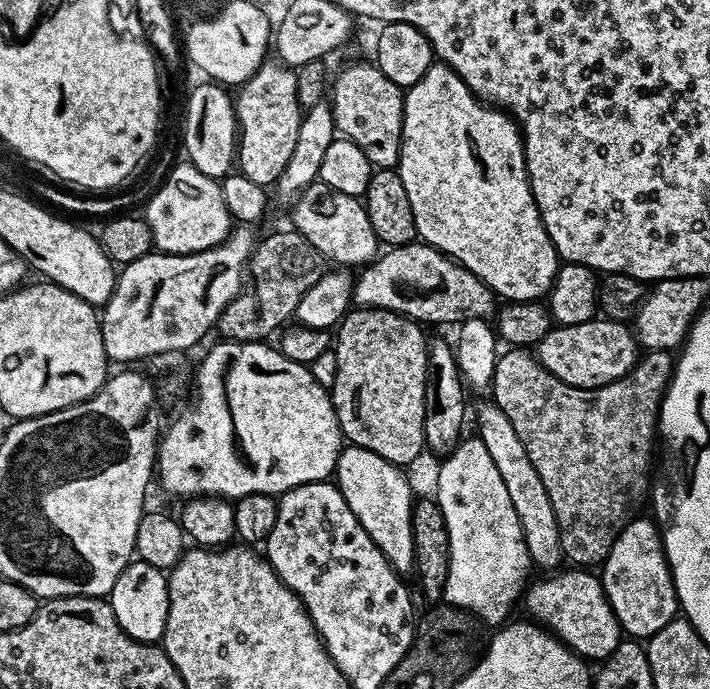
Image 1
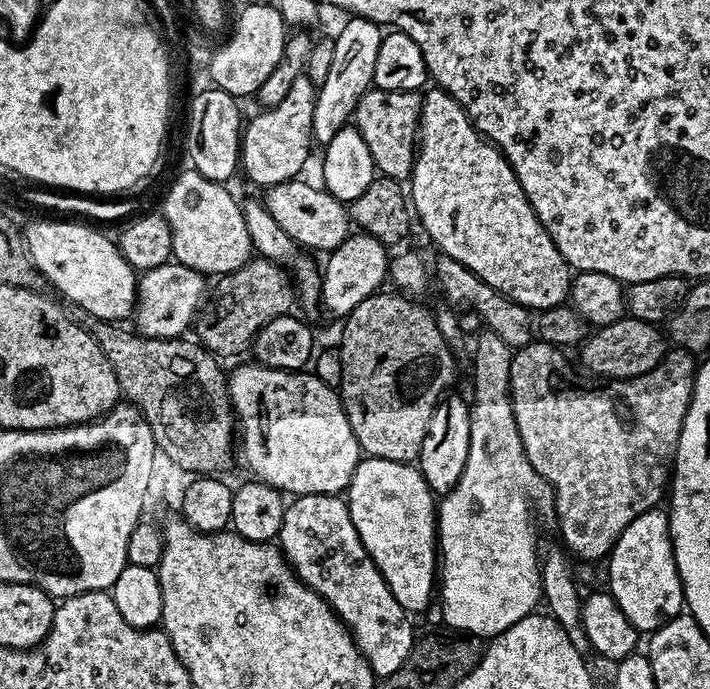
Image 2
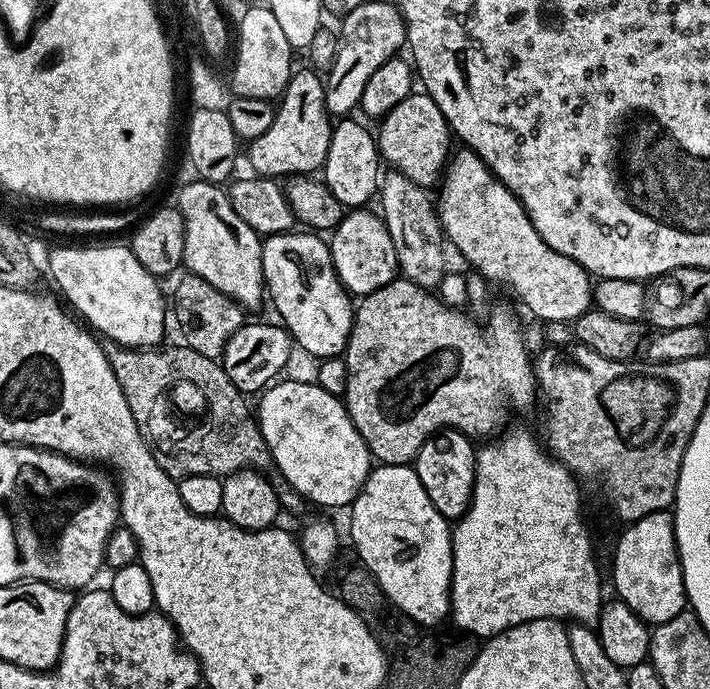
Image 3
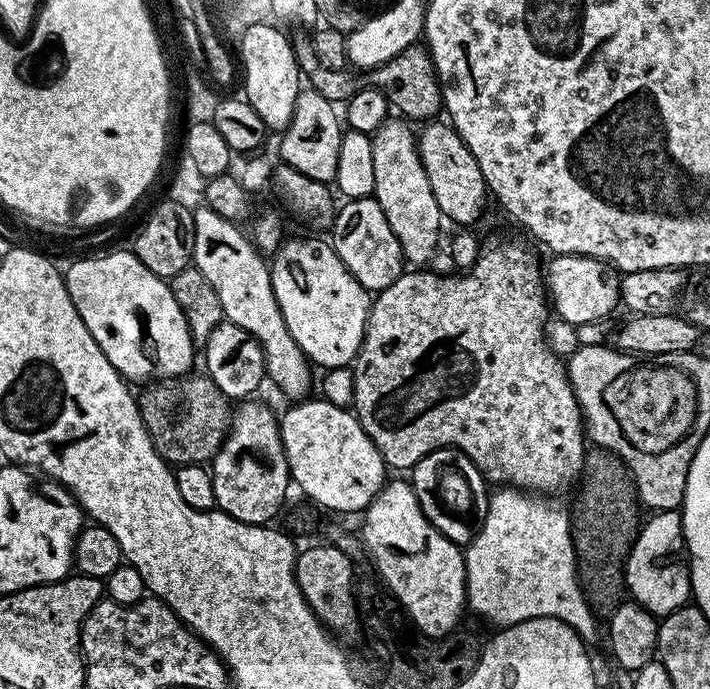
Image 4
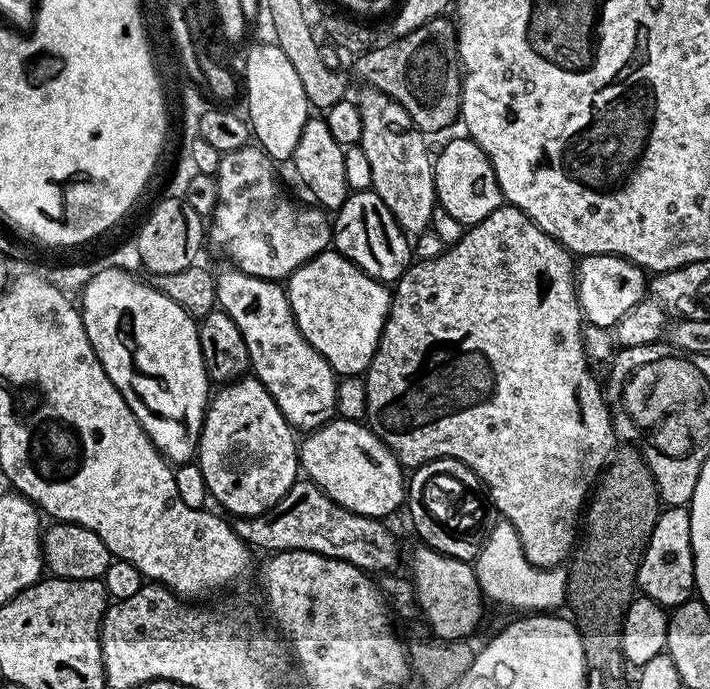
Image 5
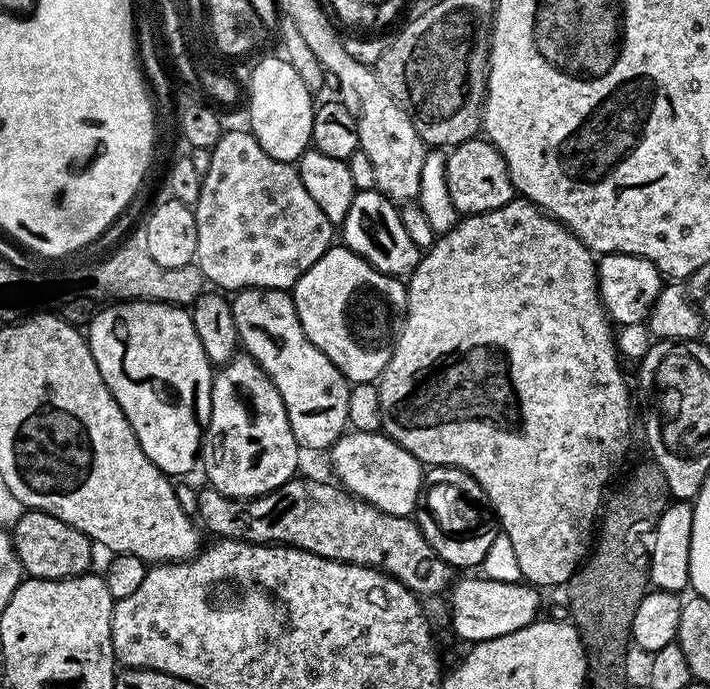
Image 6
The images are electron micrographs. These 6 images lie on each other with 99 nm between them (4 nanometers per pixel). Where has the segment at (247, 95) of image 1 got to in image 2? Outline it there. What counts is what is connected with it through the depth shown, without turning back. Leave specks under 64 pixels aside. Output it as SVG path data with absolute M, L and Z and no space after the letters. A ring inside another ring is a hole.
M301 75L293 82L290 92L278 106L257 111L257 116L252 121L247 121L242 132L242 172L245 172L256 184L271 186L281 184L287 180L297 179L308 160L308 151L314 148L312 126L314 106L317 96L317 85L312 84L307 76Z

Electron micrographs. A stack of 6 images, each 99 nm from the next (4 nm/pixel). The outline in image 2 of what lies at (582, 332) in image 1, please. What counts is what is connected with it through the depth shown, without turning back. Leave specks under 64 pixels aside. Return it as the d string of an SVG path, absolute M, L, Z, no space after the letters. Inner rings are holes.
M625 315L606 326L596 328L593 333L593 336L591 333L578 348L581 364L579 367L585 373L593 372L593 374L588 373L593 377L604 380L629 380L654 370L654 366L664 361L666 336L657 325L647 324L634 319L633 316Z

